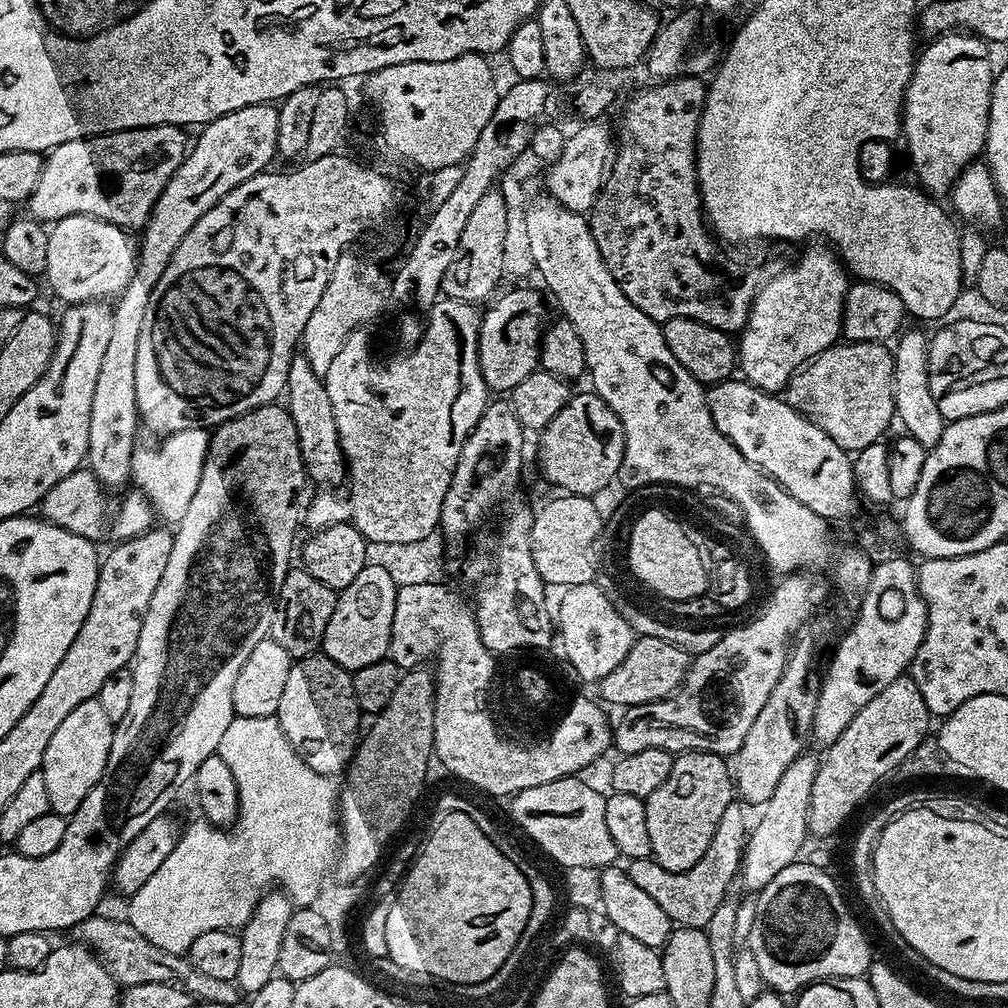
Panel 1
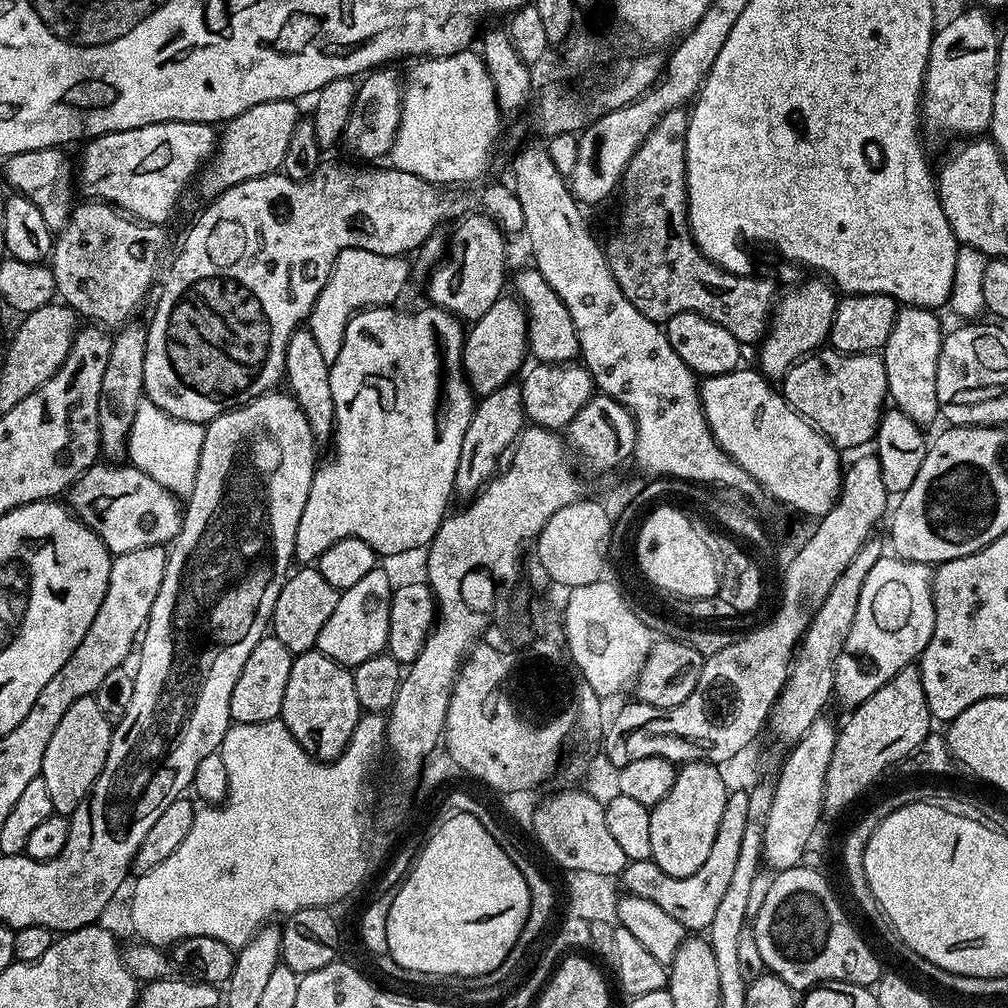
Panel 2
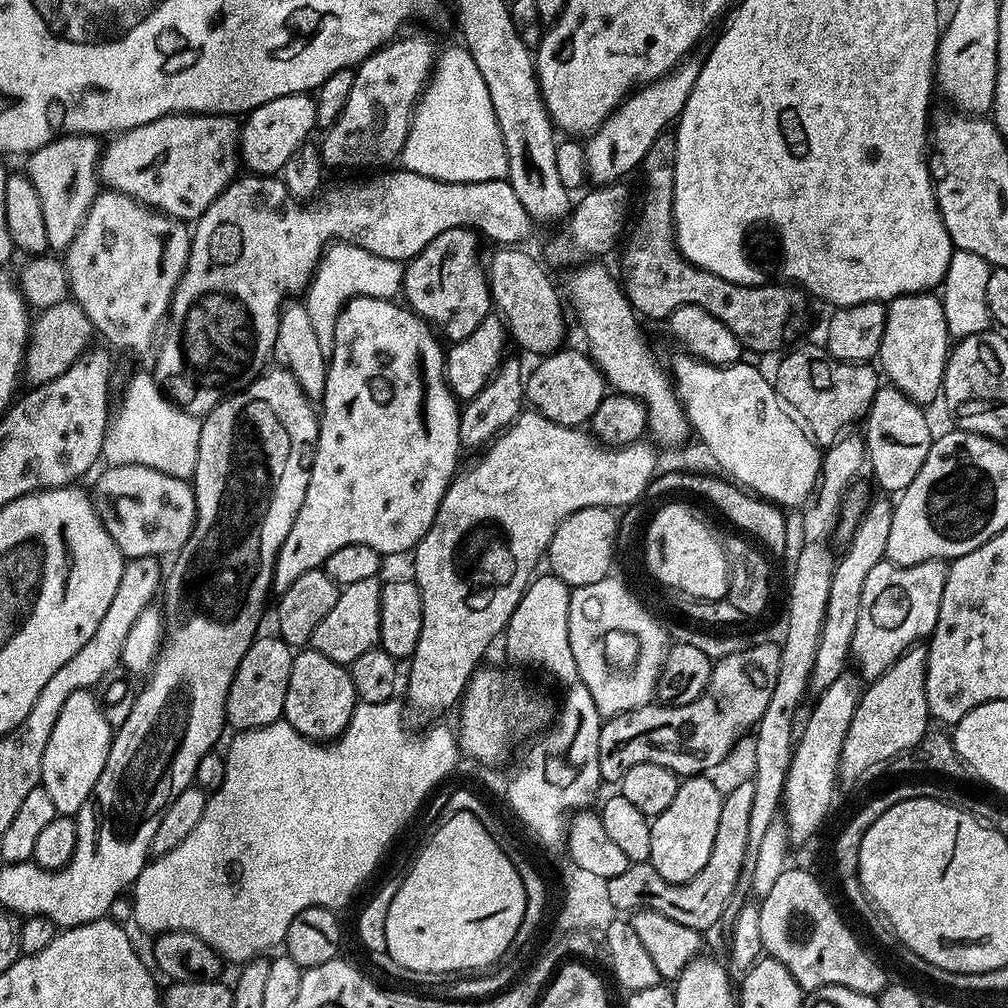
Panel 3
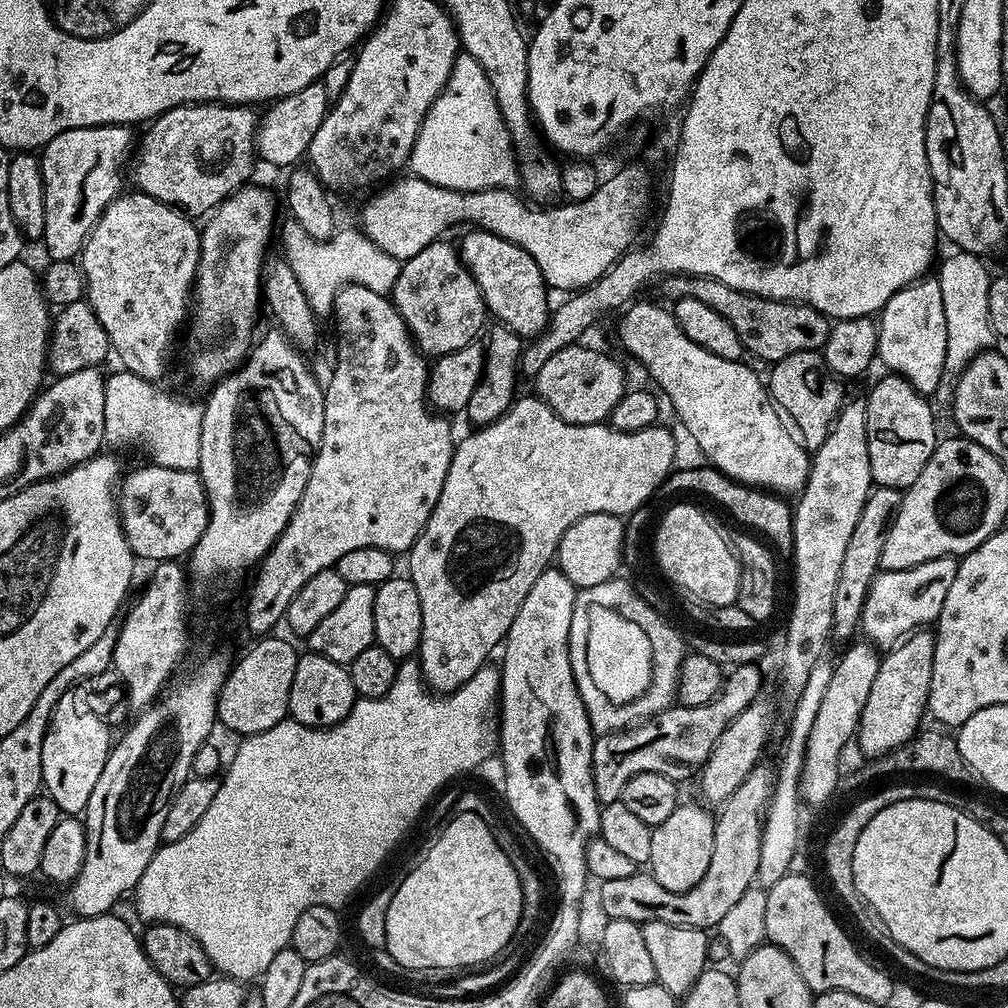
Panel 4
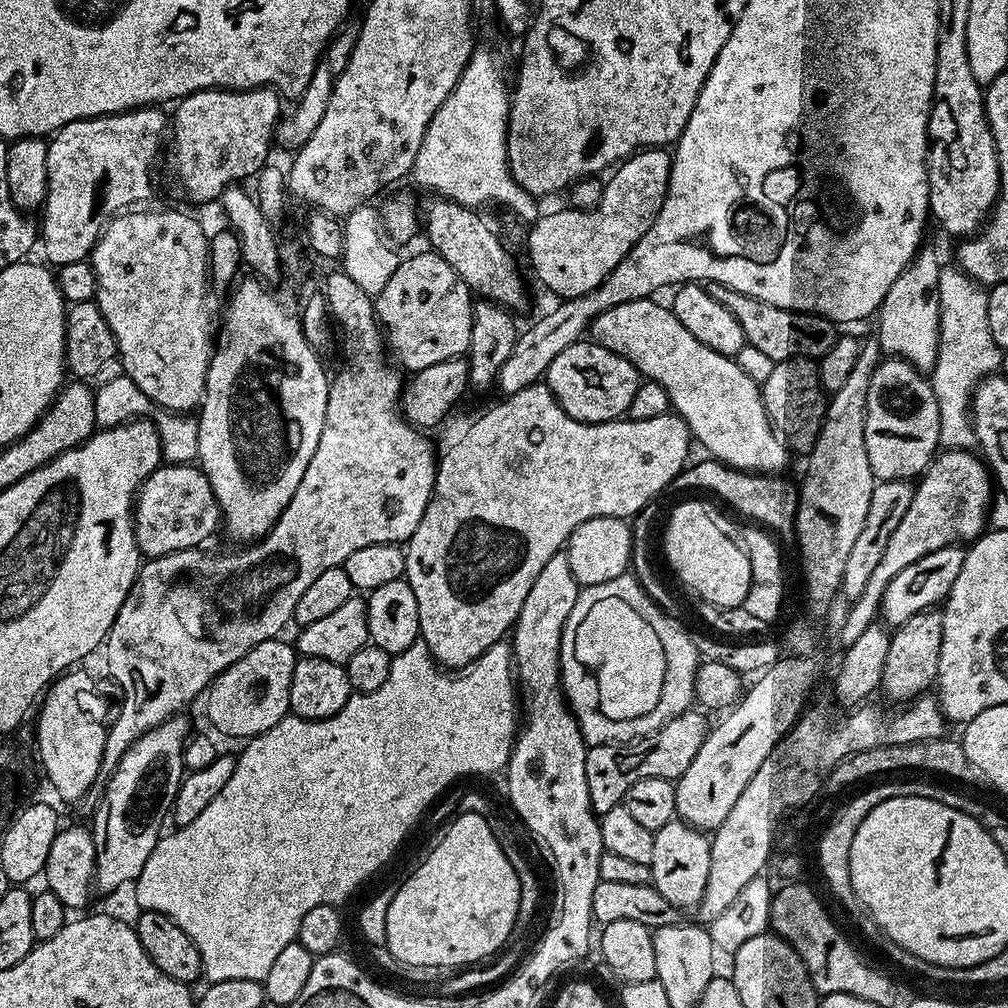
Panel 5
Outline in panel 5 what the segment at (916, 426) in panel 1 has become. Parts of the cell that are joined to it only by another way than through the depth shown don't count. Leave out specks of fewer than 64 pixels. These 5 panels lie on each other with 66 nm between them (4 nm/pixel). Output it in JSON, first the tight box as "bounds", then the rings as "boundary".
{"bounds":[874,246,942,373],"boundary":[[[928,246],[921,247],[914,259],[894,278],[894,286],[886,290],[886,298],[880,304],[878,317],[880,325],[874,335],[880,342],[881,353],[889,357],[905,360],[922,373],[931,373],[938,358],[940,341],[940,299],[938,298],[938,278],[942,261]]]}

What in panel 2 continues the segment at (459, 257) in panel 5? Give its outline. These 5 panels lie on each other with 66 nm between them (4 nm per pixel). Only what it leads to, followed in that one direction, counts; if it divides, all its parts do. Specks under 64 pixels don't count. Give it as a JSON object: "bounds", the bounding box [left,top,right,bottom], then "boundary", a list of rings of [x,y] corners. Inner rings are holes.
{"bounds":[516,266,580,364],"boundary":[[[534,266],[524,268],[516,276],[516,300],[523,305],[528,323],[528,352],[533,361],[541,364],[571,364],[580,356],[580,343],[570,310],[550,290],[550,282]],[[533,356],[533,357],[532,357]]]}

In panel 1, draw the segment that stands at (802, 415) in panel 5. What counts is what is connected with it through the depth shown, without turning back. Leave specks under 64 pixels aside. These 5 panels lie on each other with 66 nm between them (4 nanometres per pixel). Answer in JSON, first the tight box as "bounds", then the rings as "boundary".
{"bounds":[783,342,896,454],"boundary":[[[837,342],[831,348],[822,350],[815,358],[808,361],[800,371],[790,378],[788,387],[783,389],[783,399],[795,412],[801,412],[814,426],[818,426],[838,446],[849,454],[861,452],[866,446],[877,443],[880,436],[894,420],[896,403],[894,402],[894,362],[893,349],[887,343],[874,342]]]}

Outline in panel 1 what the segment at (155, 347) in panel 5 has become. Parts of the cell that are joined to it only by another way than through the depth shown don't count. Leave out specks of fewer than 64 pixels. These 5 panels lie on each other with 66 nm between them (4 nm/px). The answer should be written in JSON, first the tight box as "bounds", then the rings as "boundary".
{"bounds":[43,214,137,305],"boundary":[[[70,214],[55,221],[48,228],[46,247],[43,279],[48,280],[49,290],[65,305],[104,302],[119,296],[136,269],[137,237],[129,229],[97,216]]]}

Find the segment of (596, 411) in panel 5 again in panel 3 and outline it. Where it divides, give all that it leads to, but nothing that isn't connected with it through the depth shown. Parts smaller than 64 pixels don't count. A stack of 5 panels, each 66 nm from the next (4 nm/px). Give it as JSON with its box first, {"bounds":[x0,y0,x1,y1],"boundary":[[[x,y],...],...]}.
{"bounds":[524,346,606,428],"boundary":[[[569,346],[561,347],[559,350],[552,352],[550,355],[543,357],[536,369],[527,373],[524,382],[524,394],[527,403],[537,412],[541,412],[550,422],[558,422],[558,426],[567,428],[580,428],[591,421],[592,416],[598,410],[599,404],[606,395],[606,381],[600,373],[600,367],[593,362],[592,357],[587,351],[580,350],[575,352]]]}

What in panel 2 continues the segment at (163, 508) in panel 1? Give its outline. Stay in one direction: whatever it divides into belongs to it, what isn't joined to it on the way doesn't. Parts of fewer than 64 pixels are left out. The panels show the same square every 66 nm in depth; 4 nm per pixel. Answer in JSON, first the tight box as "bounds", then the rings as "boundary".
{"bounds":[128,402,205,498],"boundary":[[[142,402],[134,414],[134,422],[128,435],[128,455],[131,467],[142,470],[166,486],[178,498],[186,498],[192,492],[194,478],[198,470],[198,458],[202,454],[205,425],[176,420],[158,410],[158,406]]]}

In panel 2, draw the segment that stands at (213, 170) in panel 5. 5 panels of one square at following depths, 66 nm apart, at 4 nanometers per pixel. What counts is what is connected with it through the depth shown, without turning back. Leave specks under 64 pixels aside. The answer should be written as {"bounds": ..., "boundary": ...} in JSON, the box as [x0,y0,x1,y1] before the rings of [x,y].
{"bounds":[78,122,218,225],"boundary":[[[158,122],[157,124],[143,124],[134,130],[122,130],[121,132],[107,132],[101,136],[91,137],[83,145],[84,153],[80,156],[80,164],[78,160],[78,184],[84,187],[85,197],[91,198],[96,202],[111,204],[113,208],[145,223],[163,225],[164,220],[168,219],[172,211],[176,208],[176,203],[180,200],[180,195],[188,188],[188,183],[193,183],[194,177],[199,173],[200,169],[208,163],[210,157],[215,153],[218,143],[218,132],[211,124],[199,124],[198,122]]]}

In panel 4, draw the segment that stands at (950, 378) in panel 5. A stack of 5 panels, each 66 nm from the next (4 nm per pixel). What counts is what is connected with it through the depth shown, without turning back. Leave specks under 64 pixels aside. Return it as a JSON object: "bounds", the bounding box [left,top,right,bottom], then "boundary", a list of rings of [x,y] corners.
{"bounds":[938,254,993,374],"boundary":[[[955,254],[941,259],[938,279],[942,286],[942,310],[946,310],[946,362],[944,371],[959,374],[979,352],[993,347],[990,326],[990,282],[992,276],[985,261],[971,254]]]}

